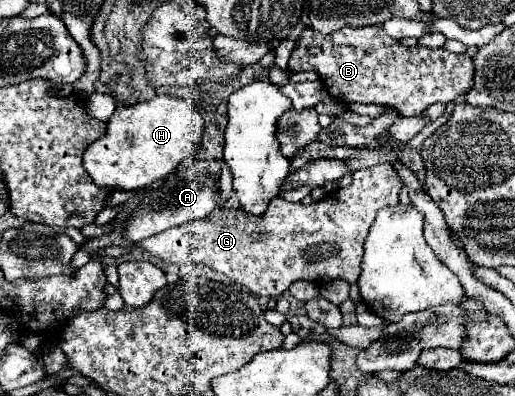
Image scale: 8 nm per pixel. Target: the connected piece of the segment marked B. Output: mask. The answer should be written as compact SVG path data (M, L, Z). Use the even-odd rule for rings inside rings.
M381 25L371 27L343 27L333 33L317 33L313 29L303 29L295 41L295 49L289 59L289 71L315 71L323 81L331 97L343 103L379 103L389 105L399 111L401 117L421 115L429 105L441 101L451 103L461 97L473 85L473 57L457 55L443 47L405 47L393 37L389 37Z

